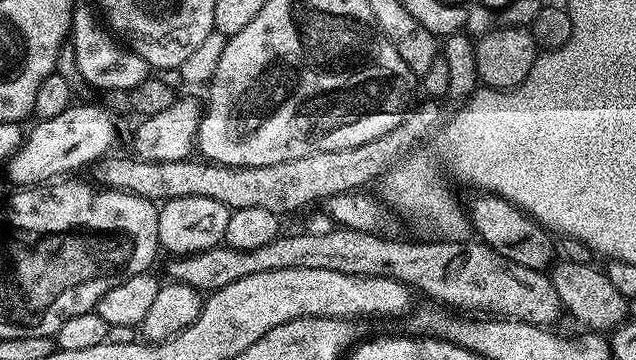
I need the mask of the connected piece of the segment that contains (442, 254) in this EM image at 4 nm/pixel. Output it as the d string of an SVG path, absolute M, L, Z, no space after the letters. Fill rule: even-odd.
M329 228L324 232L309 232L313 234L293 234L290 238L286 236L279 236L271 244L267 244L263 248L258 250L232 250L230 246L224 244L217 246L214 250L205 250L202 254L193 254L190 256L181 256L176 259L177 262L173 266L172 277L178 282L185 282L189 286L194 286L196 290L202 292L212 292L223 288L227 284L231 284L235 280L243 280L243 276L251 276L255 272L271 272L272 270L278 270L279 268L331 268L331 272L347 272L348 274L358 274L359 276L375 276L376 278L394 278L400 282L405 283L410 288L416 288L422 290L426 294L426 299L432 300L434 303L440 304L445 308L452 308L457 312L472 312L477 316L496 316L498 318L504 318L506 320L512 320L514 322L526 322L532 326L544 326L546 328L552 327L553 322L557 322L563 318L563 307L559 300L559 292L555 292L555 284L553 283L552 277L548 273L532 270L531 268L523 268L523 264L515 264L515 260L507 260L507 256L503 256L499 252L492 250L488 244L480 240L433 240L437 242L395 242L391 238L380 238L380 233L371 230L346 230L344 228Z

